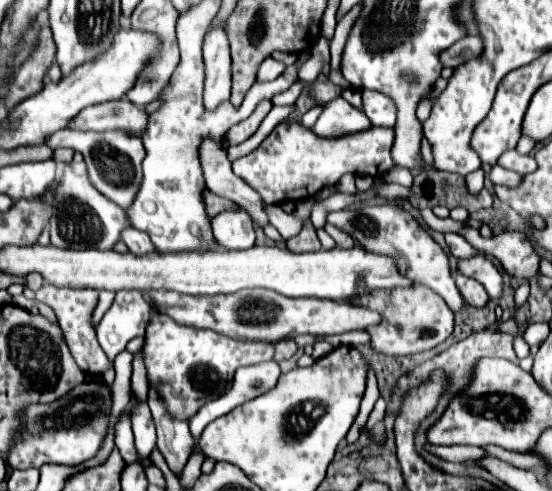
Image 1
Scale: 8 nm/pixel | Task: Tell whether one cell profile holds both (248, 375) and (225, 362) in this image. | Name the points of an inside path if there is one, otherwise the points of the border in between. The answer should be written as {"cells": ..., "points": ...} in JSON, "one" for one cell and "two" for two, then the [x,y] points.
{"cells":"two","points":[[188,421],[206,403],[220,398],[230,389],[238,368],[274,360]]}

